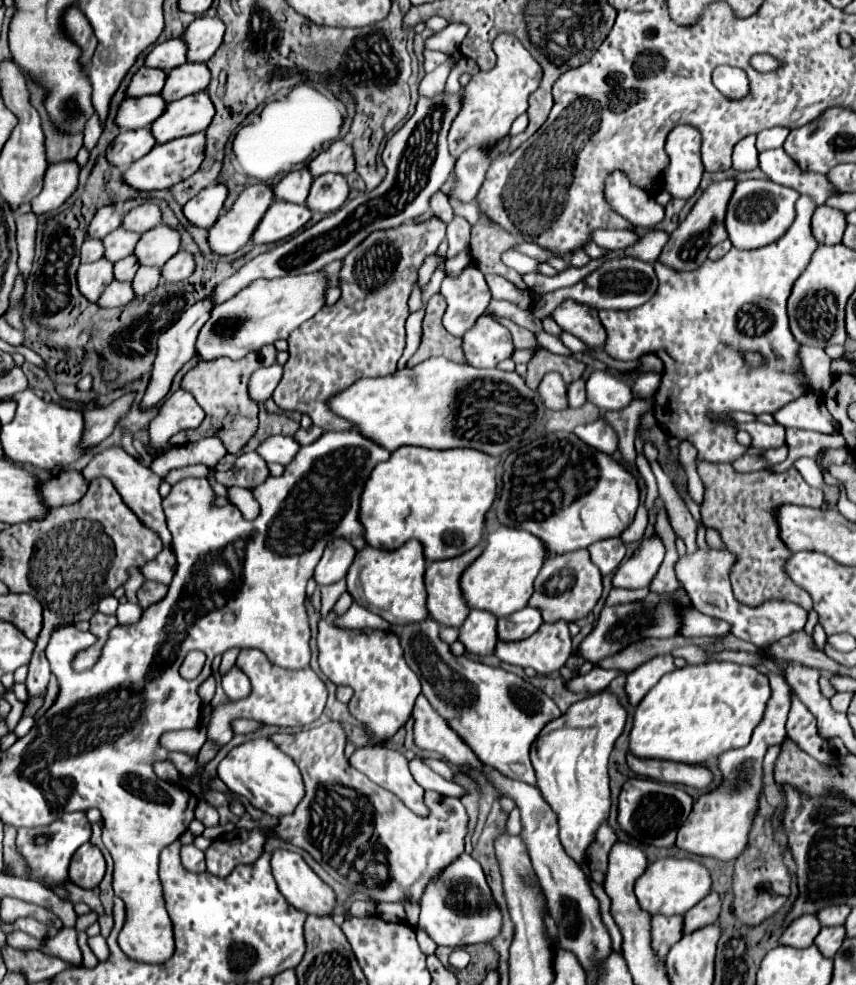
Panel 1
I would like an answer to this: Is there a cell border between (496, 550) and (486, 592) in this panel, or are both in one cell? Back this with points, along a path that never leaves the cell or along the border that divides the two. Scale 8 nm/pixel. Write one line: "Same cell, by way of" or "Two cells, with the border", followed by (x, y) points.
Same cell, by way of (478, 571)

